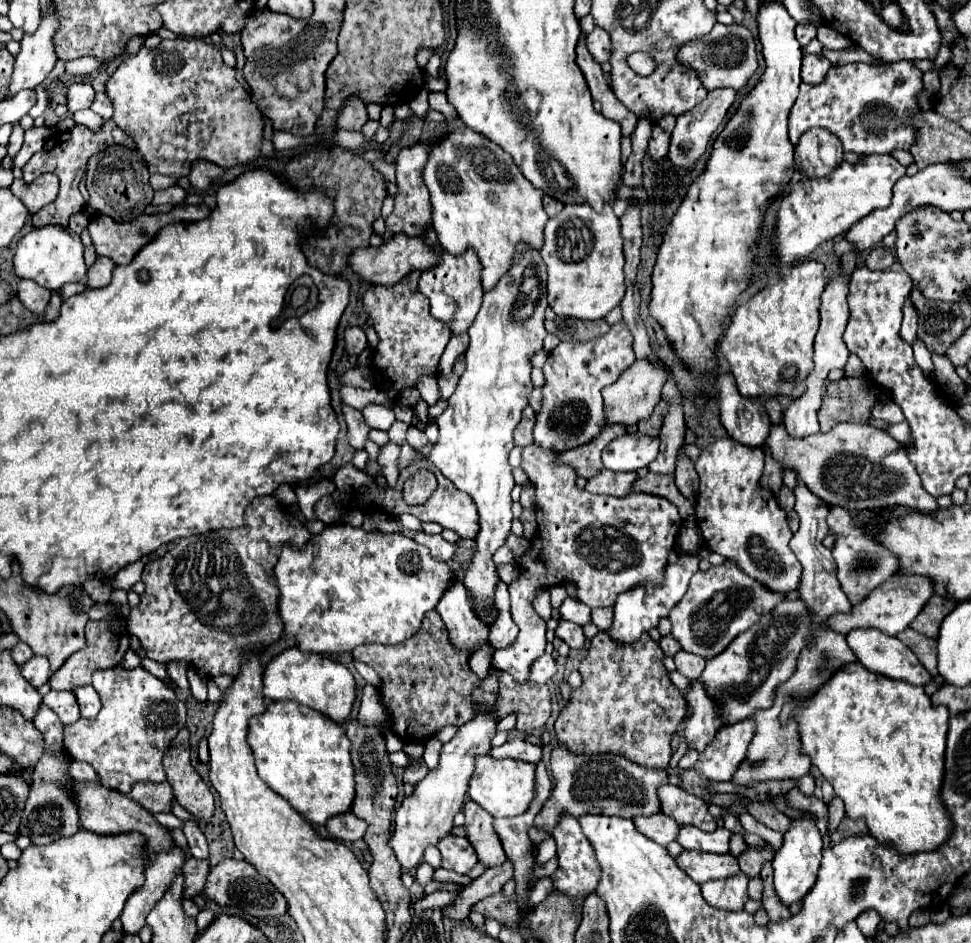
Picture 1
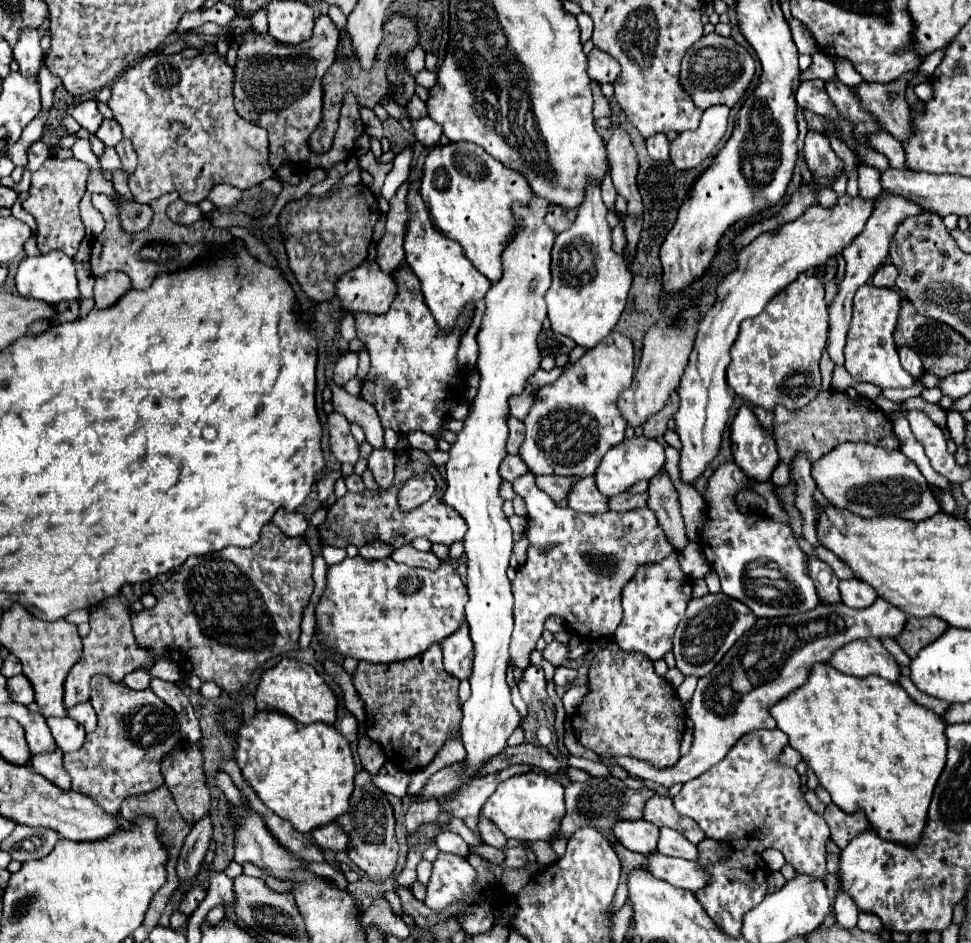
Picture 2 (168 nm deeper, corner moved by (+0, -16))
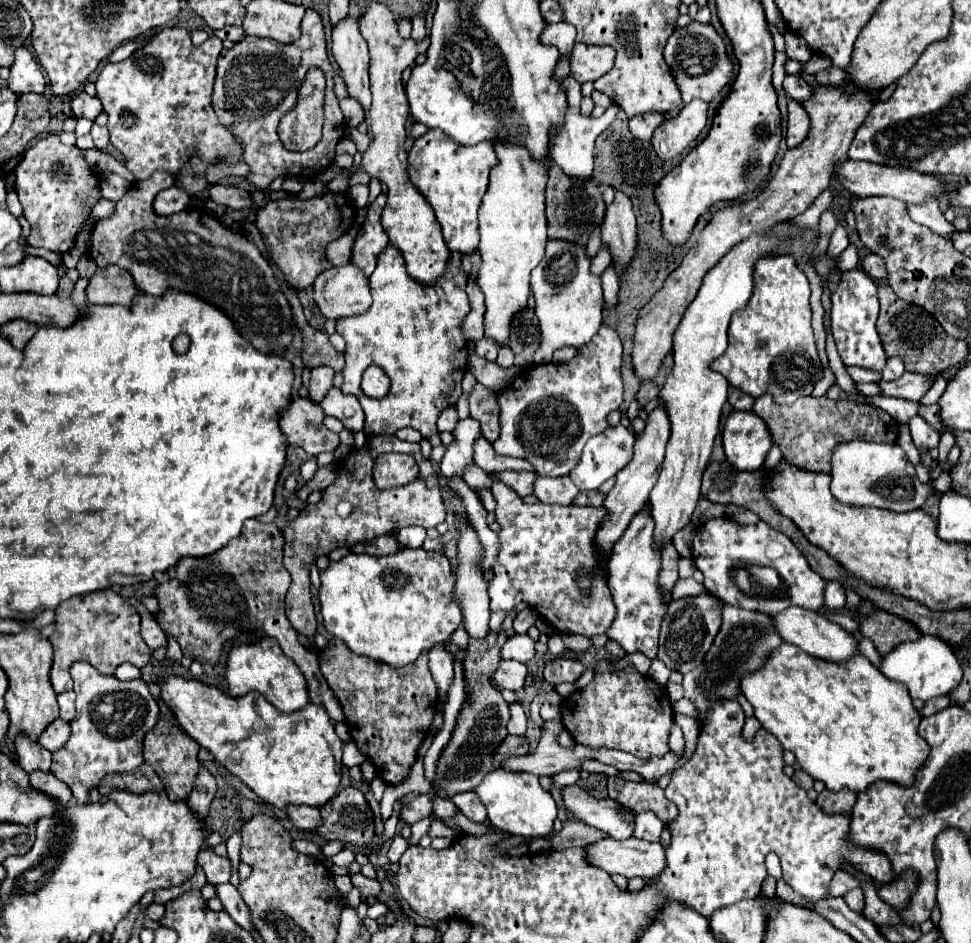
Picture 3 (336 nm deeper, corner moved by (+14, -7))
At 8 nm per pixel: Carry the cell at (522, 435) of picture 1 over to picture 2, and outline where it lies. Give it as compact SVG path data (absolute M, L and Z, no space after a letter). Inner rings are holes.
M515 416L507 418L507 426L509 426L509 440L507 440L507 452L509 454L517 454L519 446L525 440L525 426L521 420L517 420Z

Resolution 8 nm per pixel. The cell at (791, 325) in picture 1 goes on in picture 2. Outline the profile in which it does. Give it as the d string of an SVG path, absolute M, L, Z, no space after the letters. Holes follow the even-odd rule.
M799 274L759 316L741 324L741 332L731 348L727 384L737 396L765 410L773 410L777 404L791 410L805 406L819 394L819 358L827 344L827 330L829 316L823 282L817 276ZM795 374L801 374L803 380L797 380Z

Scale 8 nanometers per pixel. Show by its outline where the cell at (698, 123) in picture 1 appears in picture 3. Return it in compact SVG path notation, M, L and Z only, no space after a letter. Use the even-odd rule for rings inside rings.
M693 99L687 103L673 121L661 123L653 133L653 149L661 159L673 159L681 155L691 141L695 141L707 123L709 103Z

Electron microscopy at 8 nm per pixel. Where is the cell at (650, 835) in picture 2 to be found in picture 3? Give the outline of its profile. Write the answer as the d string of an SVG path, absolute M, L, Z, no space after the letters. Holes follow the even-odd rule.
M569 785L563 789L563 801L577 819L607 833L613 839L629 839L635 831L635 813L611 797L595 799L589 797L581 787Z

